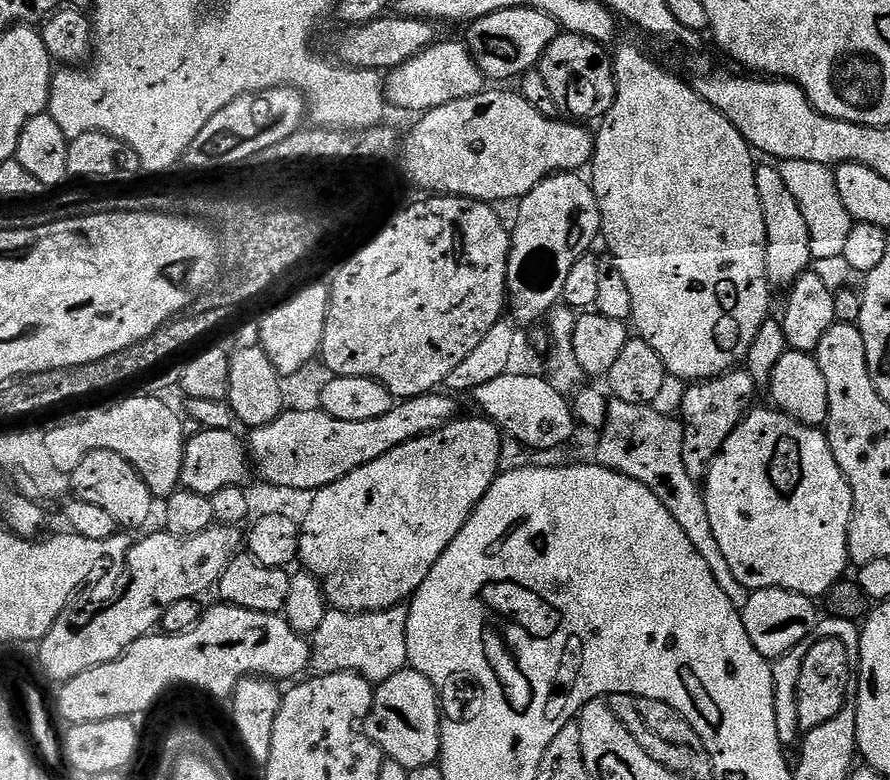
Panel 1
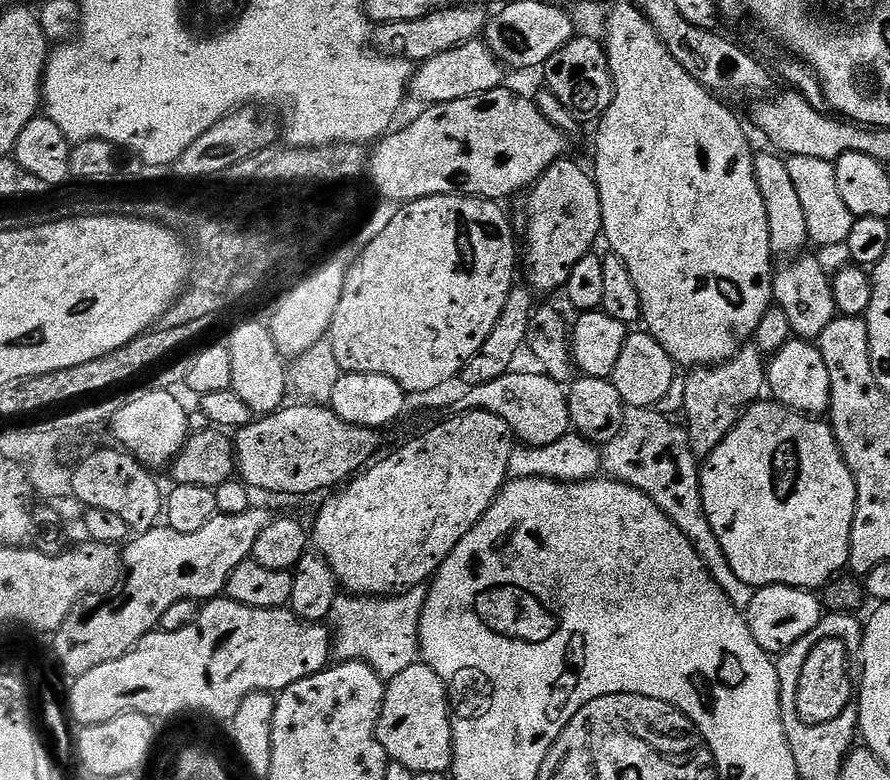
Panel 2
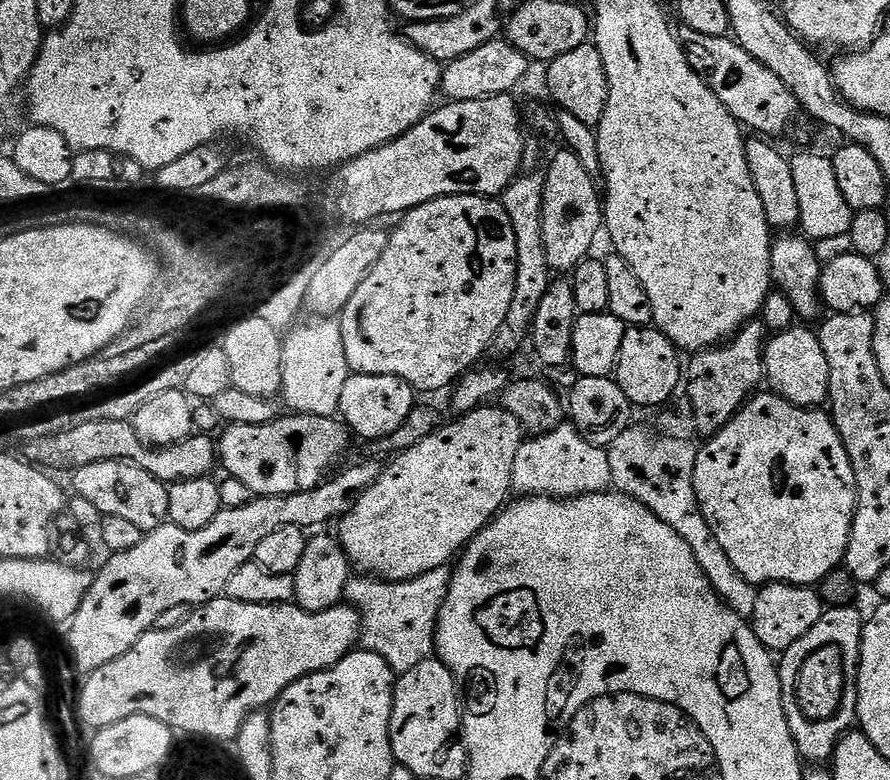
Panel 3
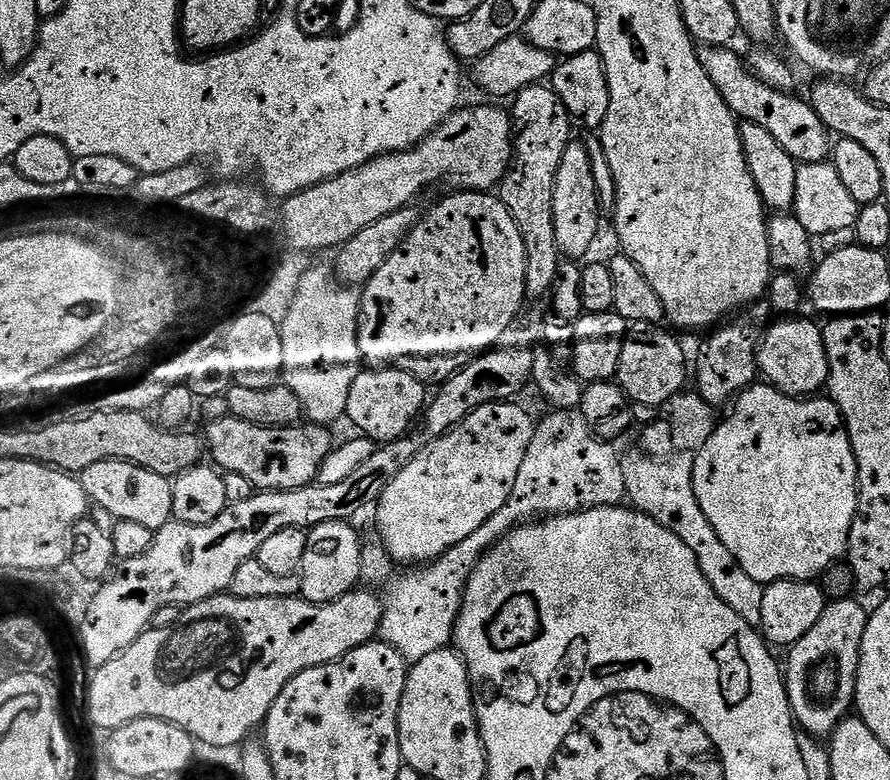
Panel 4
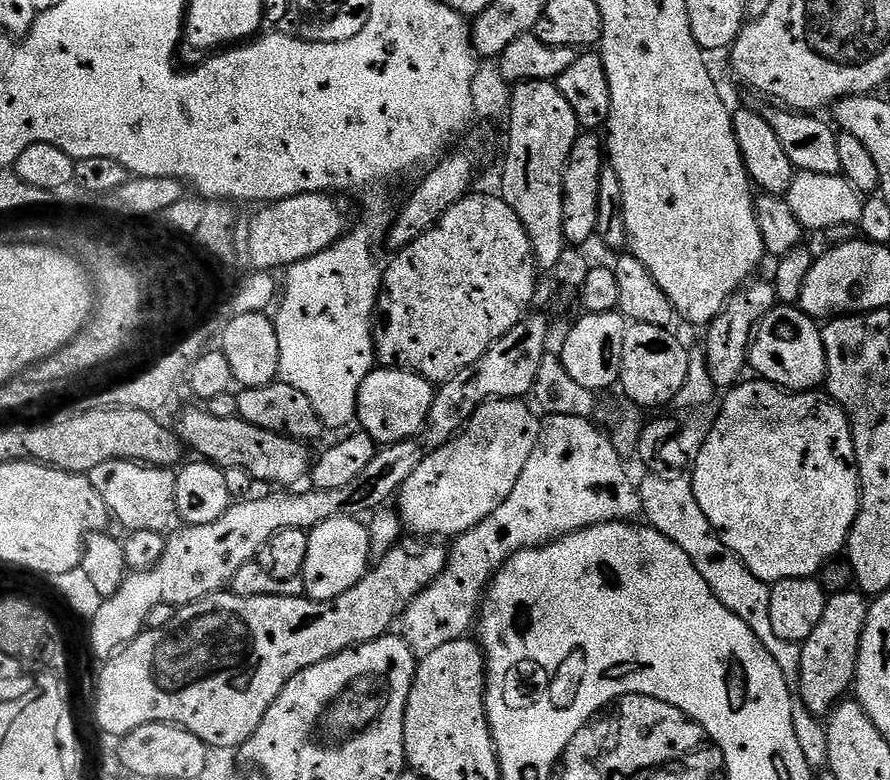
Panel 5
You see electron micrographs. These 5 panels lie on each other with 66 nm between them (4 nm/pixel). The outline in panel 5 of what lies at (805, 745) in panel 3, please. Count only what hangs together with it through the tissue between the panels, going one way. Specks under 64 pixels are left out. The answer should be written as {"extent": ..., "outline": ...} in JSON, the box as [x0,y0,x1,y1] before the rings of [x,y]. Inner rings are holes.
{"extent":[798,590,869,717],"outline":[[[856,590],[829,595],[822,622],[818,622],[814,634],[800,644],[798,700],[818,717],[831,713],[853,687],[856,659],[860,653],[860,635],[864,633],[869,607],[869,601]]]}

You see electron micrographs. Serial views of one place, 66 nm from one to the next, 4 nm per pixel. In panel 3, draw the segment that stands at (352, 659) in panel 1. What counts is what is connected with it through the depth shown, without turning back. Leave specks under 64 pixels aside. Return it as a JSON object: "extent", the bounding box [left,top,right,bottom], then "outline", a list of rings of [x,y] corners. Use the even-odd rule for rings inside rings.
{"extent":[344,567,452,674],"outline":[[[447,567],[430,570],[430,574],[422,574],[401,584],[378,580],[367,574],[353,575],[344,591],[344,600],[360,614],[359,647],[386,658],[397,674],[414,670],[418,662],[433,655],[436,620],[440,617],[440,608],[444,605],[451,580],[452,573]]]}

